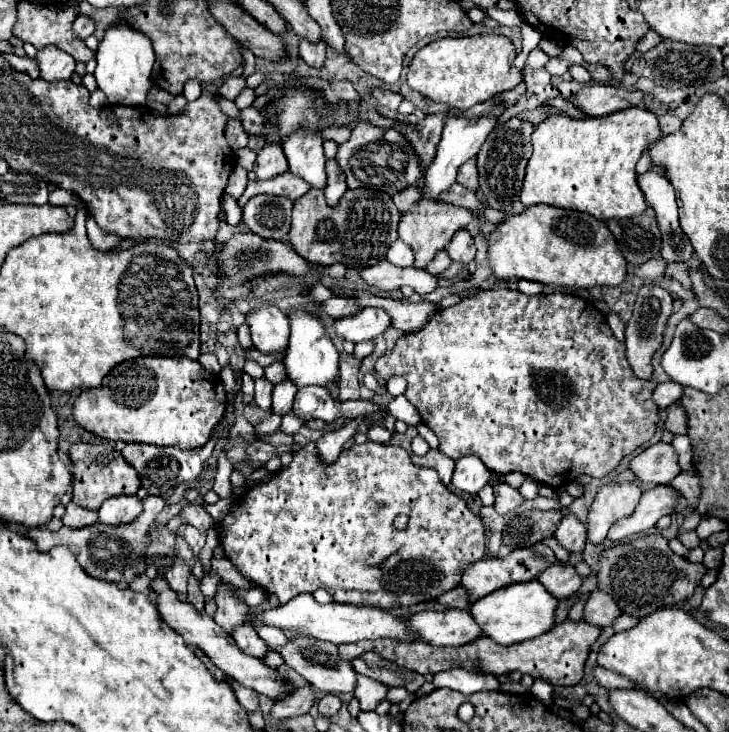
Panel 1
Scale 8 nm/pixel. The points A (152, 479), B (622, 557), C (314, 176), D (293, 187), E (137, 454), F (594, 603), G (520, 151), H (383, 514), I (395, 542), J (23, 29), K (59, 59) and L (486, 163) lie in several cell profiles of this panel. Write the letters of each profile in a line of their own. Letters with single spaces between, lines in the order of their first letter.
A E
B
C
D
F
G L
H I
J
K

